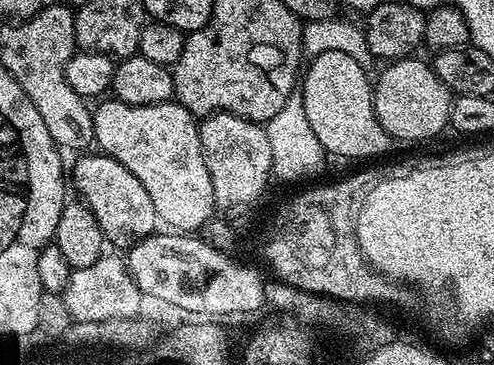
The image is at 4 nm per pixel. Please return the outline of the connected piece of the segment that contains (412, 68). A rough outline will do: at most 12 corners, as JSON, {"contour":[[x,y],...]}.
{"contour":[[402,57],[373,86],[394,141],[450,124],[454,94],[428,60]]}

